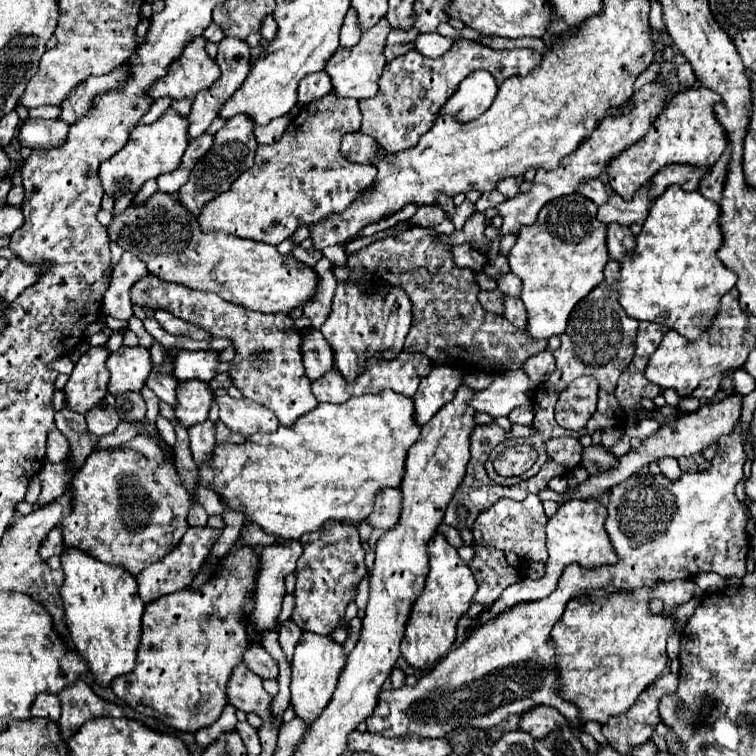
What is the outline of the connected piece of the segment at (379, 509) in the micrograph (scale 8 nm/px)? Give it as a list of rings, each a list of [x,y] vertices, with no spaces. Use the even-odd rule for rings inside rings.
[[[387,487],[383,489],[383,495],[375,503],[375,511],[369,515],[369,523],[373,527],[381,527],[385,531],[393,529],[397,525],[399,513],[401,513],[401,489],[399,487]]]

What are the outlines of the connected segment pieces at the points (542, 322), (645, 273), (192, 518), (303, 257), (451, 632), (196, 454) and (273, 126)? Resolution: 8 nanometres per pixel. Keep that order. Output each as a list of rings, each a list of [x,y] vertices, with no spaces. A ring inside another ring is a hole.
[[[581,193],[549,201],[539,211],[537,223],[521,227],[517,243],[509,251],[511,271],[523,281],[521,301],[529,311],[527,333],[533,339],[561,335],[573,307],[603,283],[607,261],[607,225],[597,219],[597,205]]]
[[[679,185],[667,187],[665,193],[653,201],[649,217],[643,223],[643,231],[637,237],[633,259],[621,265],[619,303],[629,317],[639,321],[665,323],[691,341],[697,341],[711,327],[721,309],[721,297],[737,283],[737,275],[727,271],[717,257],[717,251],[723,245],[719,217],[721,207],[717,203],[705,199],[699,195],[699,191],[683,191]]]
[[[193,507],[187,515],[187,523],[190,527],[204,527],[207,526],[208,518],[203,507]]]
[[[297,245],[297,247],[293,249],[293,257],[299,259],[301,263],[307,263],[309,267],[313,267],[323,255],[321,255],[321,251],[315,251],[315,249],[303,249],[301,245]]]
[[[435,533],[429,543],[429,575],[427,585],[413,605],[407,621],[407,631],[401,643],[401,655],[415,669],[433,667],[451,649],[457,637],[457,621],[469,609],[473,595],[477,593],[475,577],[469,565],[459,557],[457,549],[447,541],[445,535]]]
[[[203,421],[203,423],[195,423],[187,431],[191,441],[193,461],[197,463],[197,467],[201,467],[211,459],[211,453],[215,449],[215,425],[211,421]]]
[[[283,115],[279,119],[273,119],[273,123],[257,125],[255,127],[255,137],[257,137],[259,143],[275,143],[283,135],[287,125],[289,125],[289,117]]]

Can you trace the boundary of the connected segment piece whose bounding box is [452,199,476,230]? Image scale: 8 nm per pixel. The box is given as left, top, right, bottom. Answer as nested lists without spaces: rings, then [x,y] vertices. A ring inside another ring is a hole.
[[[466,199],[461,205],[456,207],[452,217],[452,222],[456,230],[464,227],[466,220],[476,211],[475,205]]]

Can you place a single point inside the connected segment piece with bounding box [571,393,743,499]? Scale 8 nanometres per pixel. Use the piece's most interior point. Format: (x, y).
(687, 436)

